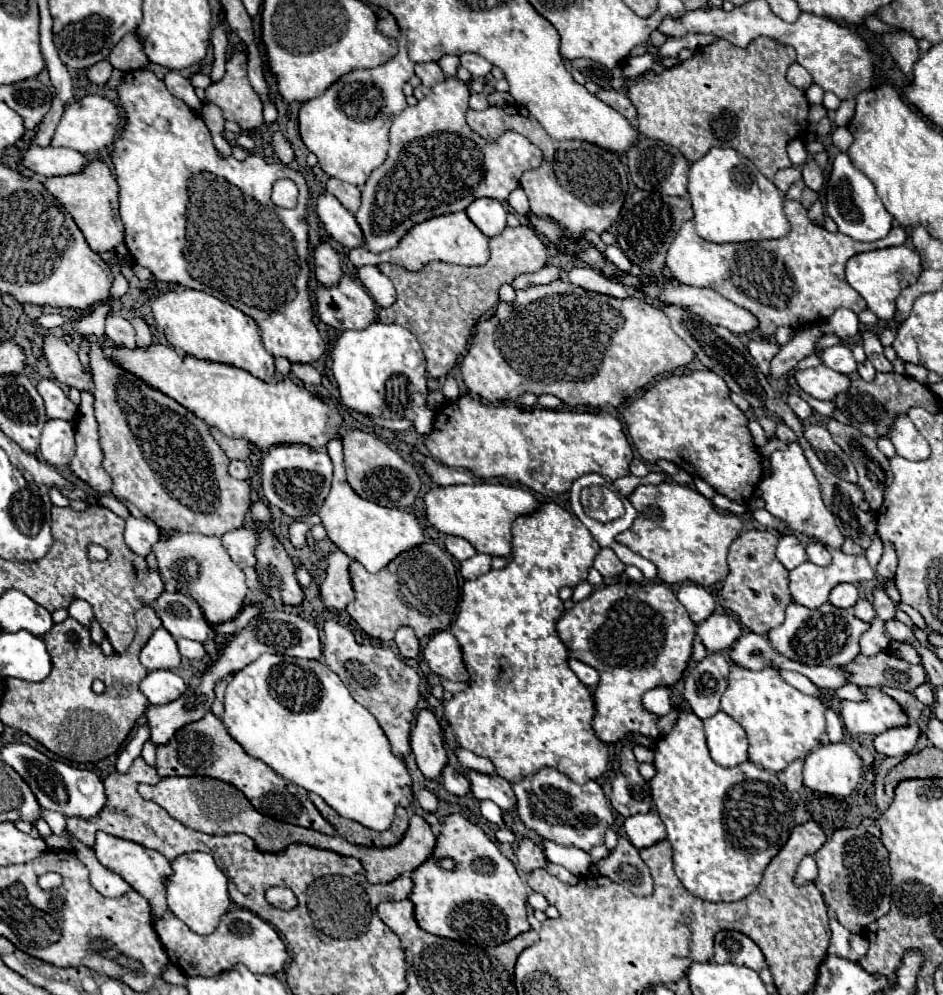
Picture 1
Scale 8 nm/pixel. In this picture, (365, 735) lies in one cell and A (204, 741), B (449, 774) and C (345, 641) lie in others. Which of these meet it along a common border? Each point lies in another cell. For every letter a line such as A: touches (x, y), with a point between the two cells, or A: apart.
A: touches (260, 759)
B: apart
C: touches (363, 707)

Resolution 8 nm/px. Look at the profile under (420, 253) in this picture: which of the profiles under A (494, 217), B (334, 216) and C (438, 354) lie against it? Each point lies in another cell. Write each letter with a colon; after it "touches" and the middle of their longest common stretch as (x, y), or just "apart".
A: touches (476, 225)
B: touches (355, 247)
C: touches (440, 261)

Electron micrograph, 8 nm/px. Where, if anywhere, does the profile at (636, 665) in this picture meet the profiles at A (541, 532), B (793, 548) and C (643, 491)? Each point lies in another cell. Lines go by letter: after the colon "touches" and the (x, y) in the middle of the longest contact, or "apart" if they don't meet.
A: touches (593, 718)
B: apart
C: touches (663, 582)

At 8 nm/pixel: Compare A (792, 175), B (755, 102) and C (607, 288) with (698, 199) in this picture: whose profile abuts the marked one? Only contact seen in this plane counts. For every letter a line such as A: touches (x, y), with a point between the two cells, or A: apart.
A: touches (777, 187)
B: touches (740, 154)
C: apart

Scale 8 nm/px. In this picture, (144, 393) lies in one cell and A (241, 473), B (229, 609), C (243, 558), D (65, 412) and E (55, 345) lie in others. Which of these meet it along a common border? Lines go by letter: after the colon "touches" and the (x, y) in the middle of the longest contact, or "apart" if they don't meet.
A: touches (232, 475)
B: touches (200, 533)
C: touches (233, 529)
D: apart
E: touches (92, 378)

